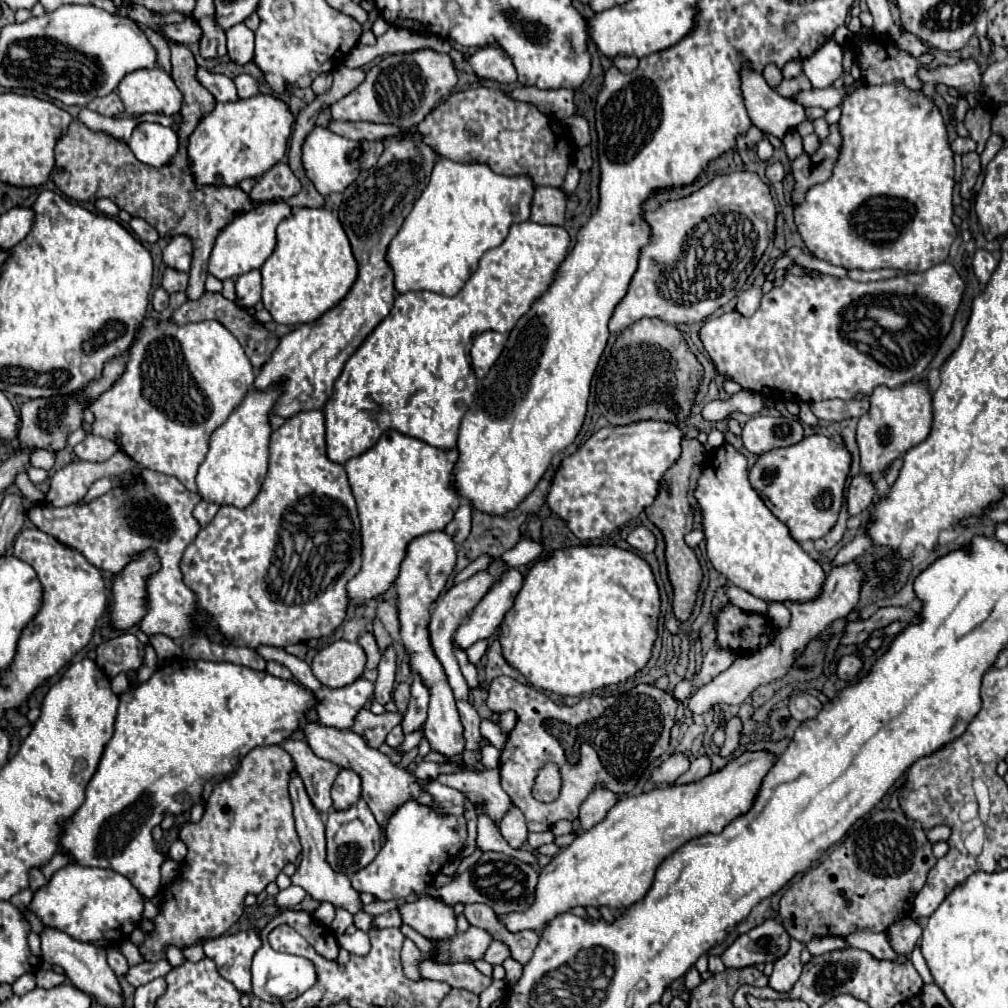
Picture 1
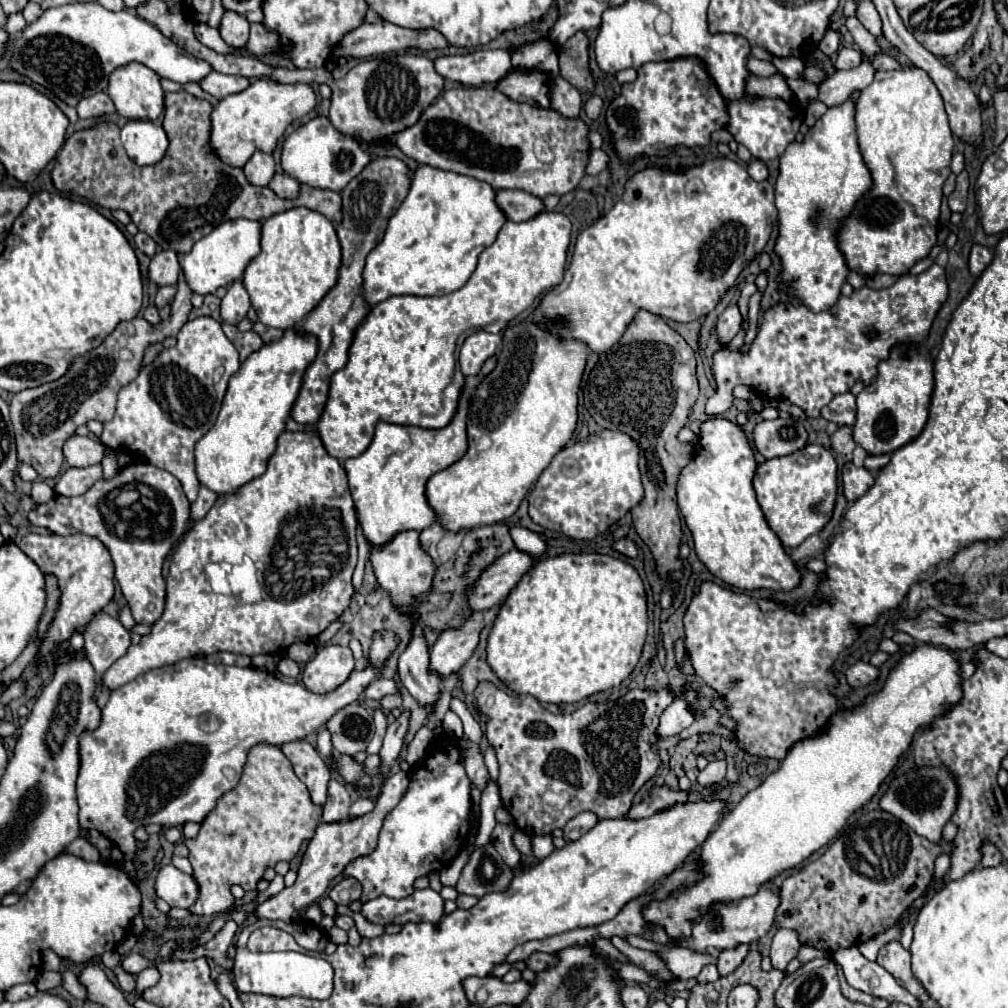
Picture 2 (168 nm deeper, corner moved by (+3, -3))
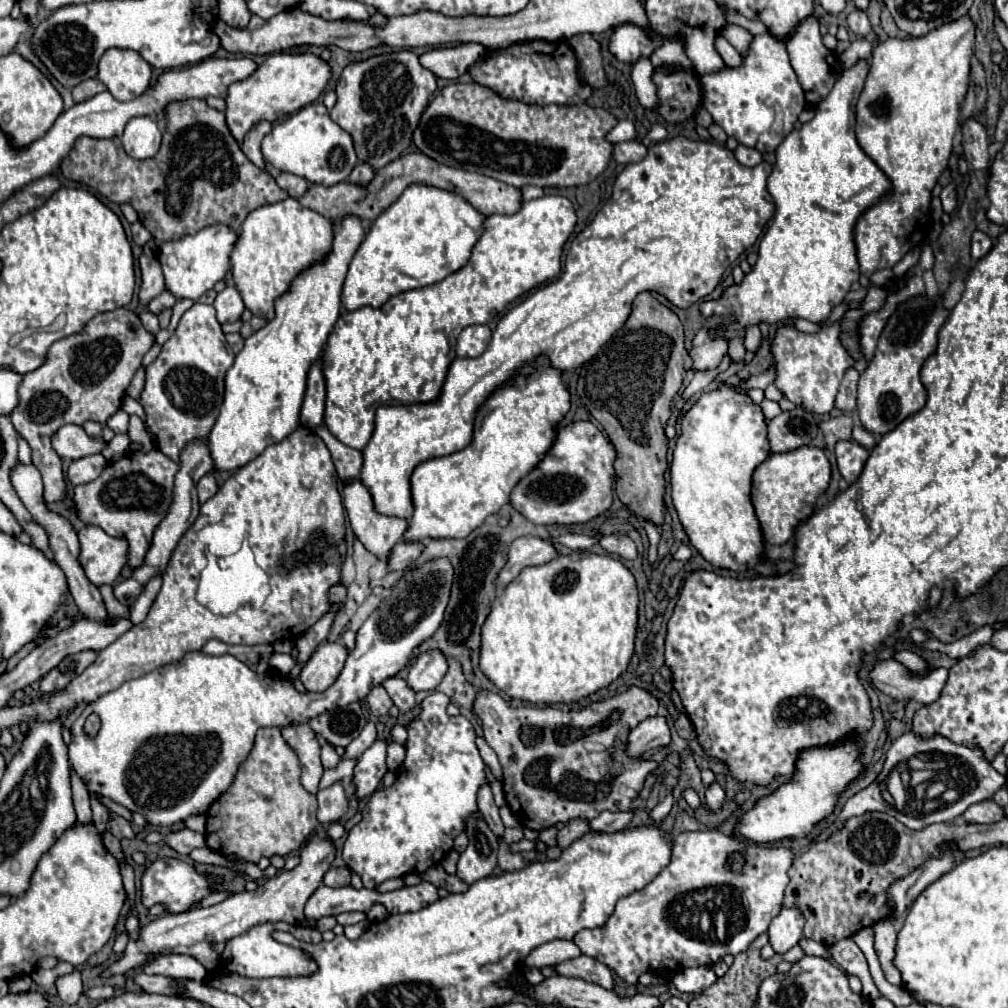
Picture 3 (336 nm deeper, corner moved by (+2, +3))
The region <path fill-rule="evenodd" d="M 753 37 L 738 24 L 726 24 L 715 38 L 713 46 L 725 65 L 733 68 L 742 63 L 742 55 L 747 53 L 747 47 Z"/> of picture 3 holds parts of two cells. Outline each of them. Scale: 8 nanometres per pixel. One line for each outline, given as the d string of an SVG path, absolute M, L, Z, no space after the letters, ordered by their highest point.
M726 24L721 29L721 36L728 40L731 46L735 47L735 50L739 51L739 54L745 55L747 53L747 47L753 39L753 35L750 34L745 28L738 24Z
M721 33L715 38L713 46L726 66L733 68L742 63L742 54L739 54L739 51L729 44L728 40L721 36Z

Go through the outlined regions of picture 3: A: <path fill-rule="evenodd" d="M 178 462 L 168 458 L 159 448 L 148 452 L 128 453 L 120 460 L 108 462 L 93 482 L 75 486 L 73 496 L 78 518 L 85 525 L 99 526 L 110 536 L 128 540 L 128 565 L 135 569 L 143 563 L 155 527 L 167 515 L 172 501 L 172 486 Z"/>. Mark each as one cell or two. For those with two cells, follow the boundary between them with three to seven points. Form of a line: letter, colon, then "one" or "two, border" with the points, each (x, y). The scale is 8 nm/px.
A: one

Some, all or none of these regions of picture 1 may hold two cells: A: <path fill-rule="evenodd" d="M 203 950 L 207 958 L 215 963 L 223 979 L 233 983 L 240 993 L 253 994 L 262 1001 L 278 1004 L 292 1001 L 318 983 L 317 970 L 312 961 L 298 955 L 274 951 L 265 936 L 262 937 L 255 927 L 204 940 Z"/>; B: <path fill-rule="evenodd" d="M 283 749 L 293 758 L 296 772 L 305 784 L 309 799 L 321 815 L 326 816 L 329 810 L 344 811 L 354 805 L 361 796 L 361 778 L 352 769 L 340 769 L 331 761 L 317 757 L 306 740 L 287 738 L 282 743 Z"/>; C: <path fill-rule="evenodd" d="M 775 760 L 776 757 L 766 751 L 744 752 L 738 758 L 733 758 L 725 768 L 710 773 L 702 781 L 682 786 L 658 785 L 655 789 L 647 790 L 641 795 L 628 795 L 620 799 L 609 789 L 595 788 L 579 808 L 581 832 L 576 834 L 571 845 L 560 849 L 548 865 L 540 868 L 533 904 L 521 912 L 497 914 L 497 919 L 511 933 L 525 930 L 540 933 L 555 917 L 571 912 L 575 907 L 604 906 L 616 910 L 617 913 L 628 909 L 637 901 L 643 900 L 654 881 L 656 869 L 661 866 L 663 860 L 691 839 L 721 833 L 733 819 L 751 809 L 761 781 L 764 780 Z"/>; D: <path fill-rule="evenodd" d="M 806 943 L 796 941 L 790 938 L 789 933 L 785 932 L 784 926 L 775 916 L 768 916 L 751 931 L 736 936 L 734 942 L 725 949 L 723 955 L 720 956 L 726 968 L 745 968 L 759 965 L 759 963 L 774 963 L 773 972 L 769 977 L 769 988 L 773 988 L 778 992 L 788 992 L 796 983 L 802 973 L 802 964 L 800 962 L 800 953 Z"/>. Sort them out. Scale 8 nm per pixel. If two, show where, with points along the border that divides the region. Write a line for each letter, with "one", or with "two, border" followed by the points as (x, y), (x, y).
A: two, border (262, 937), (260, 945), (252, 955), (250, 962), (250, 990), (252, 993)
B: two, border (341, 769), (336, 775), (329, 791), (332, 809)
C: two, border (619, 799), (599, 822), (591, 828), (581, 831)
D: two, border (790, 938), (787, 951), (774, 962)

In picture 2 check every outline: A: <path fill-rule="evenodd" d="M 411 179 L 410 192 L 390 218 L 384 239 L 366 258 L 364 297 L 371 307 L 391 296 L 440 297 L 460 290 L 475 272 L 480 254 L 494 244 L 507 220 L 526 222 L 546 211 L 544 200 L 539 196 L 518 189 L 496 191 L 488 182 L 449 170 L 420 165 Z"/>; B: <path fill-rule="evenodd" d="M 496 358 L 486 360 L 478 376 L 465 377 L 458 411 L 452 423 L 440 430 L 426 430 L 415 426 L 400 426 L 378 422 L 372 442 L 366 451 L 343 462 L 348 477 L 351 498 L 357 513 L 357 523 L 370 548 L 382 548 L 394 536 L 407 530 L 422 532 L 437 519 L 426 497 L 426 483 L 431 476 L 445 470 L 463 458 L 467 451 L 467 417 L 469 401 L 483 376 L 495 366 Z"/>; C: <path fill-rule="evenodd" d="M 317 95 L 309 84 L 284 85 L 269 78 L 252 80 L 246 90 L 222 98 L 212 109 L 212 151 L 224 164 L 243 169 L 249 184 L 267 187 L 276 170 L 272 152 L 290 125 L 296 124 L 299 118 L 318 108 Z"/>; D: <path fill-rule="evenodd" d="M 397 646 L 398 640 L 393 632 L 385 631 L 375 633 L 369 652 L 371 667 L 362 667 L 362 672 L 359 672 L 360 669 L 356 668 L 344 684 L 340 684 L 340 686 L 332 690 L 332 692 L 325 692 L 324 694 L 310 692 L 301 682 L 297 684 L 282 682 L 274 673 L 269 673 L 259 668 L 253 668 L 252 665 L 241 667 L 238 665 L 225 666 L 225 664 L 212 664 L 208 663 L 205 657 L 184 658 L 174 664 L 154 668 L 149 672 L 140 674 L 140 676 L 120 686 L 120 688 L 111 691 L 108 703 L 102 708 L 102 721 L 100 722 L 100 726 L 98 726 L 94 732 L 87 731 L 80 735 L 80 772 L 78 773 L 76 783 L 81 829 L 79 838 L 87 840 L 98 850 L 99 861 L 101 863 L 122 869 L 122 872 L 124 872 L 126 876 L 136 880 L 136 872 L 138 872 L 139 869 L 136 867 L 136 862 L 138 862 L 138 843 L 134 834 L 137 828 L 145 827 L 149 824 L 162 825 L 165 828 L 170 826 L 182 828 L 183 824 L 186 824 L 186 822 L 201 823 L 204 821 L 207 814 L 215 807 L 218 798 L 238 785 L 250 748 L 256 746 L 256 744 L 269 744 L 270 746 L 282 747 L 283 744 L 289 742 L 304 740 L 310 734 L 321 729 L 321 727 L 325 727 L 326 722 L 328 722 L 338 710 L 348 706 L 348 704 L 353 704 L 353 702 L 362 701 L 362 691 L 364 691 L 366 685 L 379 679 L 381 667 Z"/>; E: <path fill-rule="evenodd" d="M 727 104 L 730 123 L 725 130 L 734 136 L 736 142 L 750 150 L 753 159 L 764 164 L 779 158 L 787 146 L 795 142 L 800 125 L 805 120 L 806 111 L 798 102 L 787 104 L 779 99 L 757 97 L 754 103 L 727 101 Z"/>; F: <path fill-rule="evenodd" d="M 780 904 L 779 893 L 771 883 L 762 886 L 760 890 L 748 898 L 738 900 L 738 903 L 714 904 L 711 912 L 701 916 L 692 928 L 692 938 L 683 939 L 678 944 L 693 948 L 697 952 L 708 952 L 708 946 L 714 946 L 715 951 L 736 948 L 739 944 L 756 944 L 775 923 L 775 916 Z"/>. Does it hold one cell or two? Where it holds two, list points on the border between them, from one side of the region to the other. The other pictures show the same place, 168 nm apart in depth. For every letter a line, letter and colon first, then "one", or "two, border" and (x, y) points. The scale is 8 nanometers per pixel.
A: two, border (497, 191), (497, 205), (507, 219)
B: one
C: two, border (271, 154), (257, 150), (243, 166), (243, 169)
D: one
E: one
F: one

